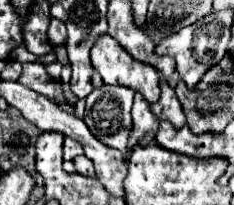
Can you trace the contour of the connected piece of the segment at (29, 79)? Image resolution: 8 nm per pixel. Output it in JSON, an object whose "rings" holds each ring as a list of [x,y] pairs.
{"rings":[[[24,62],[22,64],[22,76],[18,78],[18,82],[24,84],[26,88],[30,88],[30,90],[36,90],[38,94],[48,96],[56,104],[66,102],[64,96],[62,96],[60,84],[52,82],[52,78],[48,76],[42,62]]]}

